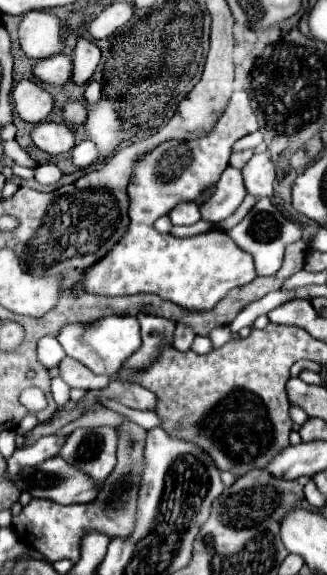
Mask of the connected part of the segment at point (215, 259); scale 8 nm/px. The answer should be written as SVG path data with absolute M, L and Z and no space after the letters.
M234 92L210 134L182 142L166 140L138 156L128 184L130 226L122 240L82 274L84 292L100 296L146 292L174 302L180 308L202 312L214 308L232 288L252 282L256 278L252 256L240 250L226 232L208 230L194 238L174 238L172 234L158 234L152 224L160 216L170 214L180 202L200 202L202 194L214 186L226 170L234 142L256 130L258 120L250 108L248 94Z

